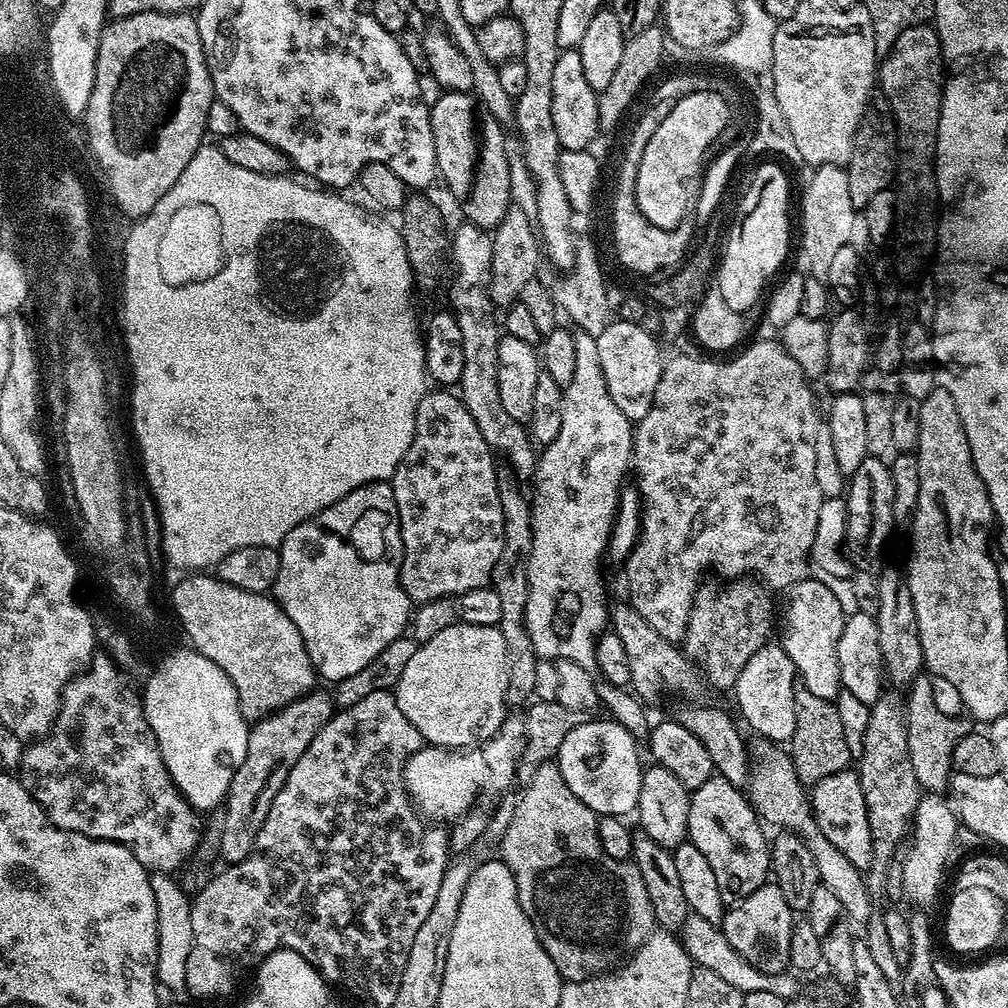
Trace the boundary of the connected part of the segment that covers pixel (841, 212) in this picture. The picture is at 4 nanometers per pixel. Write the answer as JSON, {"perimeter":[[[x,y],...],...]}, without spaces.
{"perimeter":[[[824,164],[811,174],[800,200],[800,260],[808,267],[808,276],[827,281],[835,252],[850,243],[852,231],[858,228],[858,210],[850,202],[847,167]]]}

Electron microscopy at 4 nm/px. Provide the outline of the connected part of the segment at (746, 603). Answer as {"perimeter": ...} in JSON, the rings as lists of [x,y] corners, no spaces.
{"perimeter":[[[752,578],[704,584],[695,589],[692,609],[682,641],[682,651],[700,670],[714,689],[731,691],[738,674],[762,645],[769,643],[772,632],[772,600],[769,589]]]}

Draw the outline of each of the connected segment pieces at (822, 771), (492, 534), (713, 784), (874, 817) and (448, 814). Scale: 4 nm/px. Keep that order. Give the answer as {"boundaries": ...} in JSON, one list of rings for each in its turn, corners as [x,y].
{"boundaries":[[[[797,683],[794,690],[794,734],[790,741],[790,755],[794,770],[805,786],[822,782],[822,778],[829,774],[843,772],[853,763],[835,703],[810,694],[810,690],[801,683]]],[[[428,390],[418,402],[418,414],[416,415],[416,433],[410,442],[410,450],[402,458],[402,462],[394,470],[390,481],[394,490],[394,502],[398,506],[398,518],[400,519],[400,533],[402,534],[402,546],[404,557],[400,560],[400,585],[406,590],[409,600],[413,605],[419,606],[447,596],[466,594],[470,590],[489,587],[492,583],[492,571],[498,562],[498,554],[502,554],[502,542],[504,541],[504,523],[502,522],[502,502],[498,502],[498,482],[496,481],[497,461],[492,461],[494,452],[488,447],[486,438],[471,417],[470,410],[466,408],[459,395],[452,390]]],[[[713,774],[702,786],[698,786],[690,796],[690,814],[688,815],[688,840],[698,850],[702,850],[706,862],[710,862],[710,870],[714,870],[718,890],[722,890],[725,905],[731,906],[737,900],[754,894],[769,879],[772,867],[770,840],[766,835],[765,825],[752,809],[752,801],[741,789],[735,788],[726,778]]],[[[894,690],[885,691],[885,693],[880,696],[878,702],[870,706],[871,714],[870,714],[869,725],[867,726],[866,730],[866,737],[865,737],[866,744],[863,747],[863,756],[858,762],[858,771],[860,774],[860,781],[862,782],[863,797],[866,798],[867,818],[870,821],[870,834],[872,838],[871,866],[869,869],[867,869],[866,872],[866,883],[868,885],[869,891],[872,892],[878,892],[883,889],[886,878],[886,871],[889,870],[890,862],[893,859],[895,859],[895,856],[897,855],[896,846],[898,844],[898,841],[900,841],[903,837],[904,839],[907,837],[907,834],[909,833],[910,830],[912,817],[914,817],[916,813],[917,802],[920,801],[922,795],[922,789],[920,783],[916,779],[914,775],[914,768],[911,765],[910,754],[909,754],[909,742],[906,739],[906,726],[905,726],[905,714],[907,712],[906,702],[902,696],[899,697],[894,692],[897,691]]],[[[512,714],[505,715],[504,725],[500,728],[499,732],[490,740],[484,741],[483,744],[477,744],[475,748],[466,748],[463,750],[449,750],[446,748],[437,748],[435,746],[425,746],[420,749],[420,751],[415,752],[411,758],[406,762],[404,767],[404,785],[408,791],[408,797],[411,798],[413,804],[416,805],[417,812],[420,813],[421,817],[427,818],[432,822],[444,822],[440,820],[448,820],[447,822],[455,822],[464,816],[472,809],[473,804],[477,803],[481,799],[480,796],[483,792],[504,792],[512,784],[512,779],[516,776],[516,764],[518,768],[518,761],[524,755],[524,718],[523,715],[517,714],[517,716],[512,716]]]]}

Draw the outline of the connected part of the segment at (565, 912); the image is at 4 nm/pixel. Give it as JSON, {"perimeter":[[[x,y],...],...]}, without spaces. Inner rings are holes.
{"perimeter":[[[549,762],[531,769],[529,776],[532,777],[529,778],[528,785],[525,786],[524,793],[520,796],[520,801],[511,805],[510,826],[506,826],[506,834],[500,839],[498,856],[510,870],[510,874],[514,874],[514,886],[518,890],[518,902],[522,906],[522,910],[526,910],[526,918],[530,918],[530,922],[538,934],[538,942],[542,942],[542,950],[546,950],[546,954],[550,954],[550,962],[554,962],[554,966],[558,966],[558,974],[561,980],[565,982],[589,980],[592,976],[613,971],[625,957],[635,953],[636,949],[644,945],[645,940],[652,935],[657,927],[654,910],[650,906],[650,898],[646,894],[642,874],[638,874],[638,866],[633,864],[631,859],[615,860],[610,858],[606,854],[606,850],[602,850],[602,842],[598,838],[598,830],[596,829],[598,817],[595,812],[590,810],[590,806],[586,806],[586,802],[582,802],[574,794],[574,790],[570,790],[570,786],[566,786],[566,778],[562,778],[559,763]]]}

